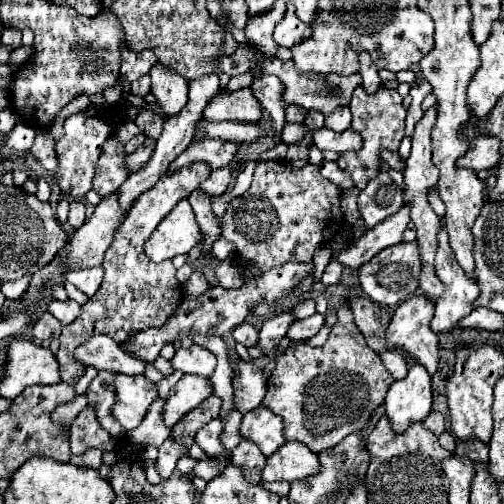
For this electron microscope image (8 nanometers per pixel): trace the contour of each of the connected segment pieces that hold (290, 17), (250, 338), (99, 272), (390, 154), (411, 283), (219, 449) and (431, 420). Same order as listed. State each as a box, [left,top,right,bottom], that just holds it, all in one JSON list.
[[273,1,311,47],[233,323,257,347],[65,267,103,295],[381,151,405,171],[359,241,421,305],[197,419,225,457],[423,411,445,435]]

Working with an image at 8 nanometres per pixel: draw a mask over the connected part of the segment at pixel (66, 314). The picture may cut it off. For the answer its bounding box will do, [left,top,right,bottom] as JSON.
[47,299,81,325]

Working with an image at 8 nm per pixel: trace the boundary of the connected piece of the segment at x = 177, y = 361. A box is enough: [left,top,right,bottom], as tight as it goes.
[171,345,215,377]

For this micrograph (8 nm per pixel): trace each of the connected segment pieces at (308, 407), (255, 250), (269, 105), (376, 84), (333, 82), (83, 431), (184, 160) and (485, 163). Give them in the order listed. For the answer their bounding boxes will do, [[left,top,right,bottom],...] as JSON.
[[263,303,395,453],[221,161,343,281],[251,73,285,131],[359,52,382,93],[279,59,361,115],[71,405,115,455],[161,139,239,179],[457,137,499,173]]

